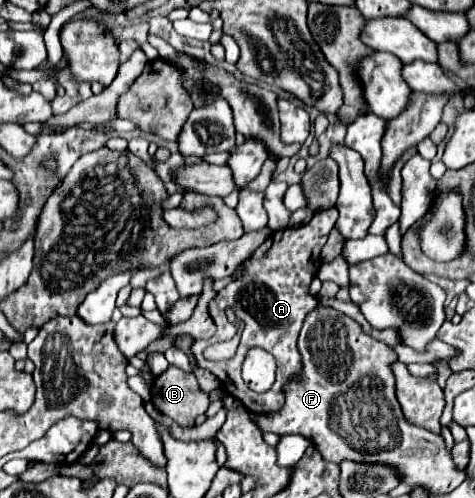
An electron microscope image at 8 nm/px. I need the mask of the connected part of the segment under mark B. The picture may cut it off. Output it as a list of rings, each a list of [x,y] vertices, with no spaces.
[[[168,366],[166,372],[156,376],[150,392],[156,410],[172,418],[180,428],[192,428],[196,416],[210,406],[208,394],[200,390],[194,374],[178,366]]]

